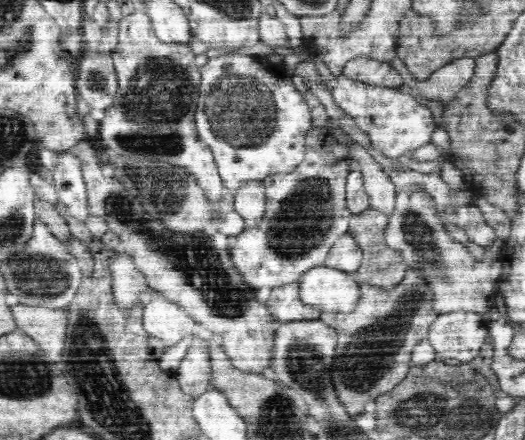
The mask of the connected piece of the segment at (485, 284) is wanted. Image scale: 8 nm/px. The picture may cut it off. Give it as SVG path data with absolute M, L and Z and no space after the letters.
M408 185L398 190L394 211L389 215L385 240L400 251L407 268L414 268L431 288L432 309L439 315L452 311L472 311L480 315L494 307L494 286L502 273L499 260L477 261L468 247L452 239L446 232L432 196L432 186Z

